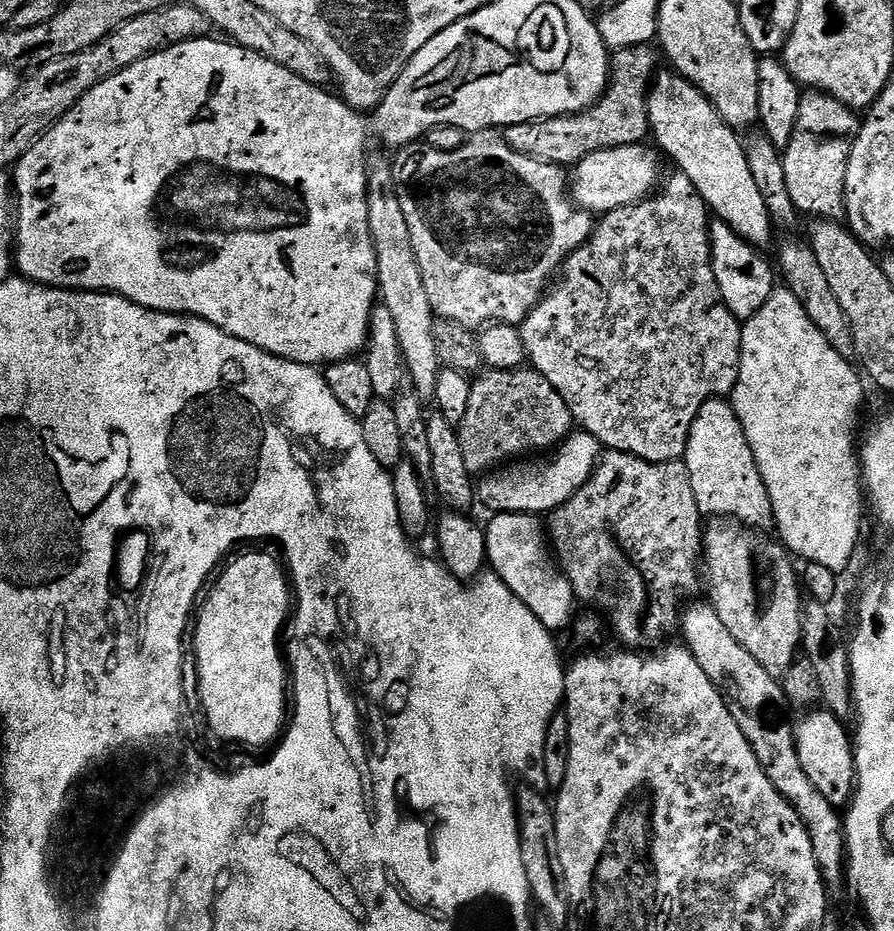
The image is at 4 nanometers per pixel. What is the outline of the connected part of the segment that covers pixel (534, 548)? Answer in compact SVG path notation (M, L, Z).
M501 512L491 517L492 521L486 524L486 535L488 538L488 564L491 571L506 582L506 586L514 595L532 611L534 618L542 622L549 632L559 633L559 628L564 628L573 623L572 607L577 607L578 601L572 592L572 584L560 571L554 553L550 547L549 537L546 535L546 528L540 524L535 515L522 512Z

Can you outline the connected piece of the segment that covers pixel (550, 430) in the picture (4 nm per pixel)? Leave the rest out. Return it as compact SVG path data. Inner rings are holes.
M521 366L511 372L488 370L472 380L466 418L462 418L458 431L466 470L480 478L517 458L528 458L531 452L555 449L572 435L574 421L562 394L543 374Z

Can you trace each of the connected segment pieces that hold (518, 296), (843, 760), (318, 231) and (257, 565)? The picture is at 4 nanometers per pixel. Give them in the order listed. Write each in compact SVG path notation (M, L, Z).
M481 130L471 137L465 143L464 147L454 150L453 152L438 152L435 150L425 151L425 156L421 158L416 164L416 173L408 180L408 185L403 185L400 192L400 201L402 202L402 214L406 214L406 226L410 230L410 242L414 246L414 258L418 258L418 270L422 270L422 286L426 286L426 298L430 298L430 306L432 311L436 313L437 317L442 320L453 320L458 322L462 326L471 328L473 330L483 329L489 324L511 324L513 326L519 326L523 324L525 318L531 314L532 309L540 303L542 297L545 295L546 289L553 283L554 277L563 269L565 260L569 256L575 254L575 252L582 247L582 245L588 242L588 239L592 236L594 231L594 216L593 213L577 206L566 195L566 176L562 173L561 165L558 164L545 164L538 160L533 160L530 156L524 156L521 152L515 152L506 141L504 141L503 135L496 130Z
M812 710L799 725L795 725L796 749L798 762L802 762L802 770L806 770L806 778L810 783L837 808L843 809L852 799L856 786L856 753L854 740L844 727L845 721L837 718L833 712L827 710Z
M201 38L187 40L164 48L152 56L134 62L126 70L114 74L94 86L79 100L64 116L59 117L51 125L52 128L20 161L16 164L16 188L14 184L14 268L21 277L34 281L35 284L48 284L51 288L71 288L77 292L112 292L115 296L126 298L143 308L155 312L175 312L181 316L196 316L200 320L218 326L226 334L238 338L242 342L250 342L263 352L281 356L284 360L327 366L336 364L339 360L353 359L365 351L368 343L368 321L372 319L372 310L378 300L378 285L376 282L376 251L372 245L372 235L368 229L368 198L363 187L356 188L356 167L360 160L356 157L356 116L357 109L348 107L339 95L324 92L323 87L306 82L290 70L278 66L278 62L270 62L270 58L262 58L262 54L251 52L227 39L212 40Z
M248 552L245 556L238 557L224 573L221 571L215 577L216 585L214 580L211 585L212 593L210 588L207 593L208 601L199 605L198 615L194 620L195 677L198 681L199 707L202 709L203 719L206 724L208 719L209 726L213 728L211 731L217 737L220 735L222 739L233 740L236 744L268 744L281 735L286 724L286 660L282 655L282 644L280 648L280 627L283 624L285 627L290 616L290 580L282 564L281 568L274 557L267 556L264 552Z

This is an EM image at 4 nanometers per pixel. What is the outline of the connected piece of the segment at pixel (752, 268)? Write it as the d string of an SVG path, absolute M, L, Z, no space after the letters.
M713 223L710 235L712 237L712 269L722 298L737 320L741 322L749 320L754 314L758 314L758 310L762 310L762 306L766 306L766 302L772 297L774 291L774 285L772 285L773 265L771 268L756 253L759 251L747 240L742 239L729 224Z

